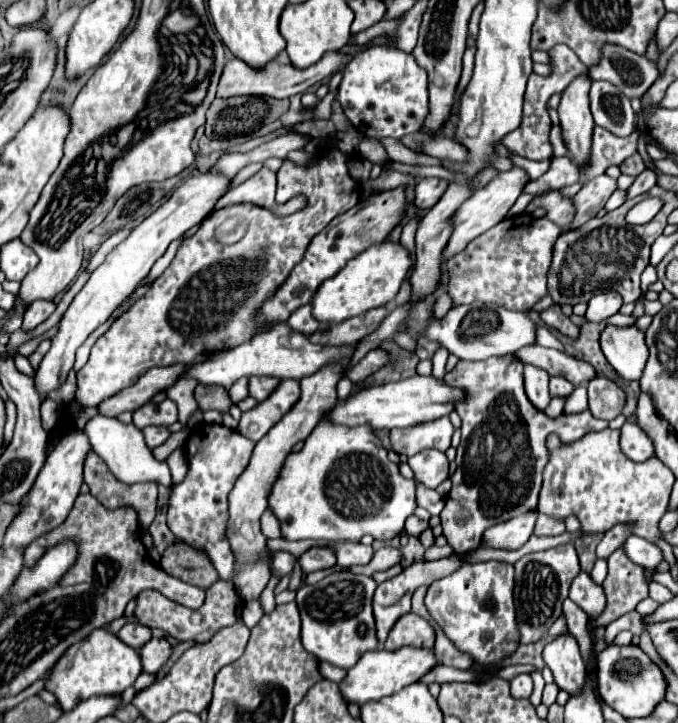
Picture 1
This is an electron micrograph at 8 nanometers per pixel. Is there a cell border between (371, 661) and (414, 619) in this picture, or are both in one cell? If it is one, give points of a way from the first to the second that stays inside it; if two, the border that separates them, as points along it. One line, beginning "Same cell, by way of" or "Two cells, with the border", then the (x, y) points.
Two cells, with the border (382, 647), (383, 649), (391, 651), (401, 648), (405, 645), (433, 648)

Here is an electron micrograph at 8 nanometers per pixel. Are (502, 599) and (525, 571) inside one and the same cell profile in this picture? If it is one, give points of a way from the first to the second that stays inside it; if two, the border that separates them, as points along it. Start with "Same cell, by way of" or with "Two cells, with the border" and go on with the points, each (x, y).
Two cells, with the border (514, 565), (515, 580), (513, 589), (513, 599), (515, 606), (516, 624), (519, 632), (519, 645)

